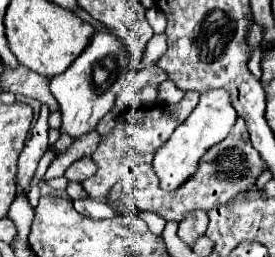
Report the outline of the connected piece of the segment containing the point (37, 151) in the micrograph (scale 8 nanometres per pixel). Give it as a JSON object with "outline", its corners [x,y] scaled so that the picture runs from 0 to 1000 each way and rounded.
{"outline":[[[167,405],[149,409],[145,455],[116,494],[116,533],[95,556],[73,619],[65,619],[65,681],[58,681],[58,735],[65,759],[95,759],[109,743],[109,696],[138,650],[145,611],[175,580],[175,447],[182,428]]]}

